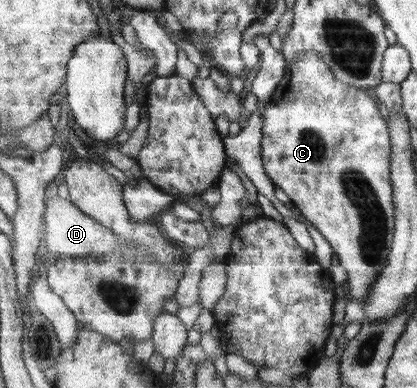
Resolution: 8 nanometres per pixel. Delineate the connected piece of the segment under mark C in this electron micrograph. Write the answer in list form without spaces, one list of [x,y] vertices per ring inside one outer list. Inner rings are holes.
[[[313,50],[307,51],[303,58],[298,58],[296,62],[289,62],[286,68],[285,77],[283,81],[277,86],[277,91],[271,97],[265,113],[263,113],[263,143],[261,143],[261,150],[263,156],[263,164],[266,168],[266,173],[269,178],[273,180],[275,186],[282,188],[290,199],[296,204],[298,213],[304,217],[305,221],[316,227],[321,234],[331,243],[334,252],[338,256],[339,263],[346,270],[347,284],[349,288],[349,297],[353,301],[360,302],[365,308],[365,304],[370,298],[374,282],[382,274],[382,270],[388,266],[390,260],[390,252],[394,244],[395,228],[395,209],[394,204],[394,186],[392,185],[392,166],[391,166],[391,138],[390,128],[387,126],[385,118],[385,110],[378,100],[373,96],[372,91],[359,89],[351,84],[346,84],[338,80],[334,76],[331,67],[322,59],[322,55]]]

